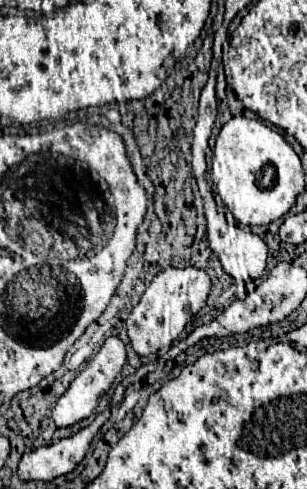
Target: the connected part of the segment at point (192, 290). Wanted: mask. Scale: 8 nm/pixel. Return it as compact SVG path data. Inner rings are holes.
M196 266L166 268L158 272L126 320L134 352L140 356L148 356L158 354L160 348L168 348L180 336L184 324L188 324L190 318L206 306L210 288L212 288L210 276Z

